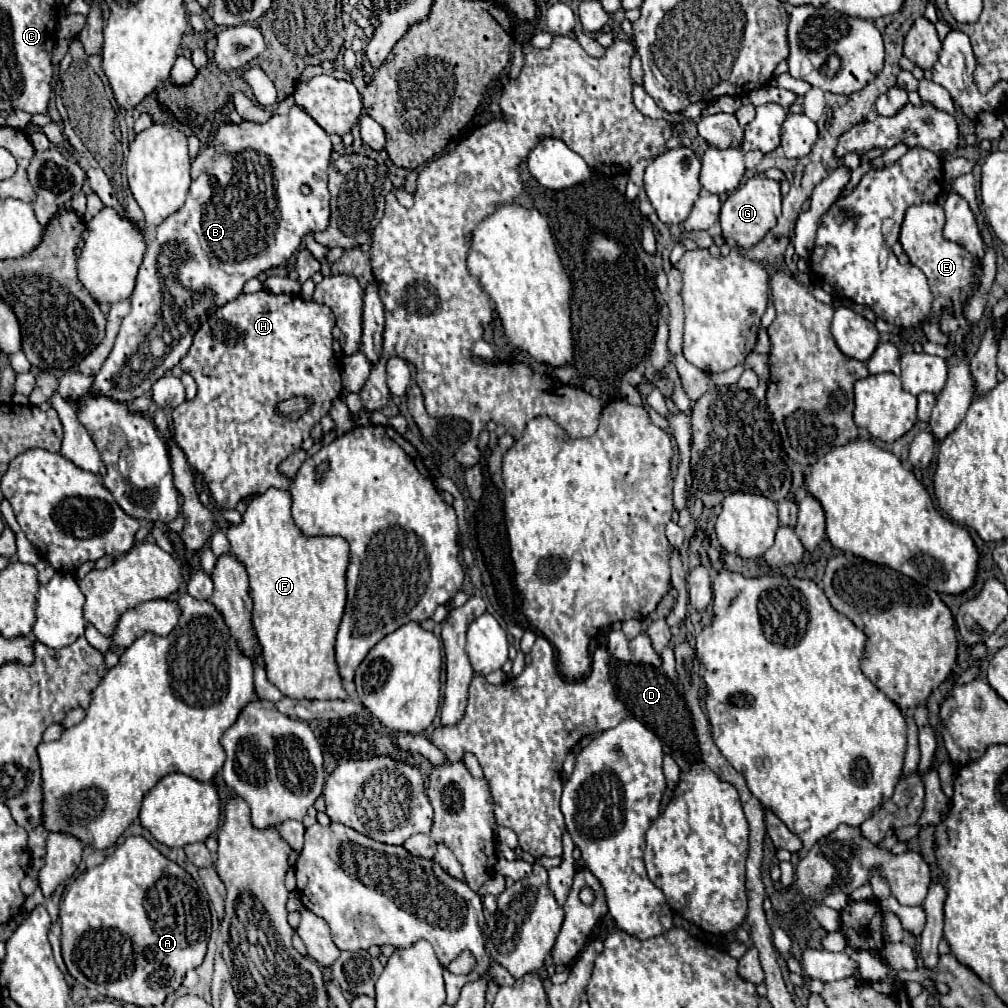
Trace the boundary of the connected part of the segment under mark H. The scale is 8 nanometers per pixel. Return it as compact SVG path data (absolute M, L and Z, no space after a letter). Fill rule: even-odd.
M258 291L226 303L196 331L194 343L180 361L180 367L194 377L198 393L192 401L184 401L172 411L172 423L176 443L186 453L190 467L202 473L218 511L236 509L238 501L260 495L270 487L286 489L290 485L290 481L276 471L278 463L300 449L312 425L328 413L332 399L342 391L340 365L332 351L334 325L334 313L326 305L304 301L296 295ZM292 395L306 395L312 399L312 405L304 417L288 423L286 417L274 413L274 405Z

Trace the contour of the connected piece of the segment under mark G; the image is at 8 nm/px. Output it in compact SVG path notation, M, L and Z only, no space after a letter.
M764 175L750 177L742 187L738 187L734 193L730 193L722 205L720 227L722 227L724 239L732 239L738 247L752 247L776 225L776 217L780 213L780 203L782 203L782 195L780 195L778 181L768 179Z

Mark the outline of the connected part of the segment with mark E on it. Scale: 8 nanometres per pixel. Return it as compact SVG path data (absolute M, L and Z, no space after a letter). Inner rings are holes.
M922 203L922 205L914 205L906 211L904 223L902 223L902 231L900 231L900 243L904 247L904 253L908 255L910 263L920 267L920 271L924 271L930 291L932 291L932 307L930 313L924 321L920 321L914 327L898 327L898 337L904 343L922 343L924 341L924 333L922 327L932 323L934 319L940 319L940 315L944 315L944 311L940 311L940 307L944 307L944 303L948 303L948 299L952 299L952 311L956 311L956 307L960 307L960 303L956 303L956 295L960 295L960 291L964 291L964 287L968 287L968 279L972 279L972 255L968 255L968 251L964 251L964 247L960 247L960 243L952 243L950 239L944 239L944 209L938 203Z

